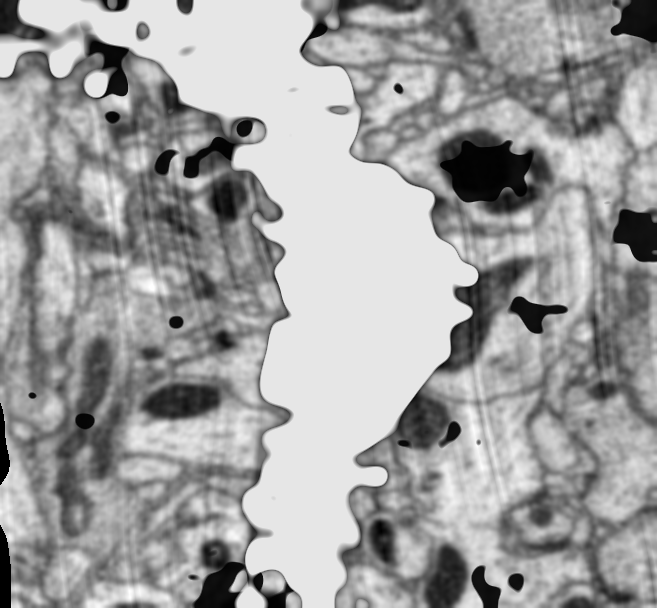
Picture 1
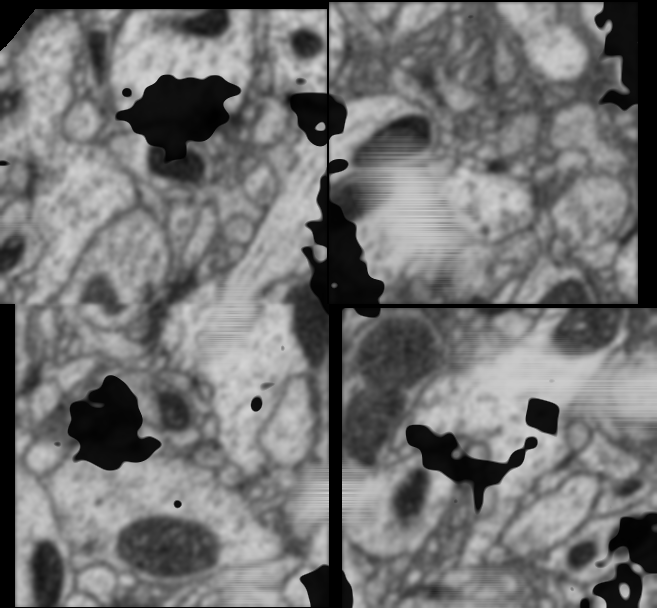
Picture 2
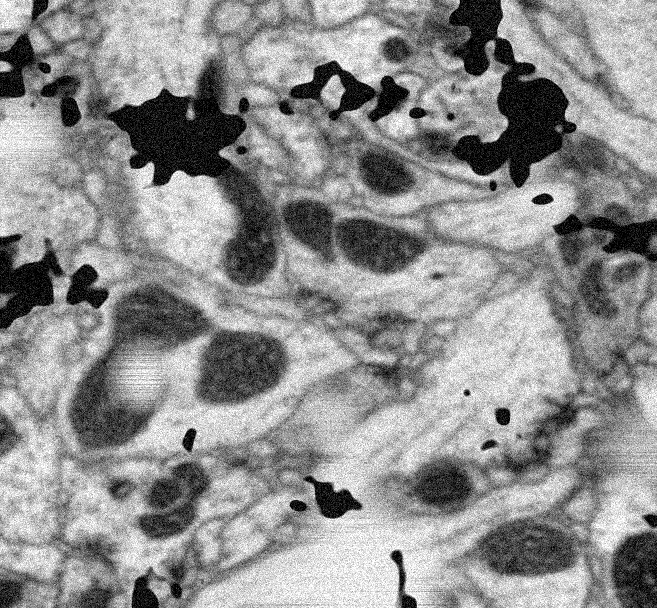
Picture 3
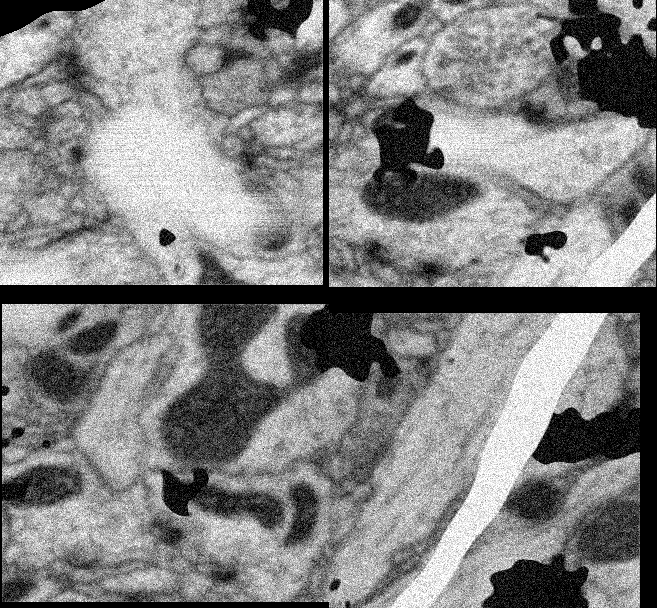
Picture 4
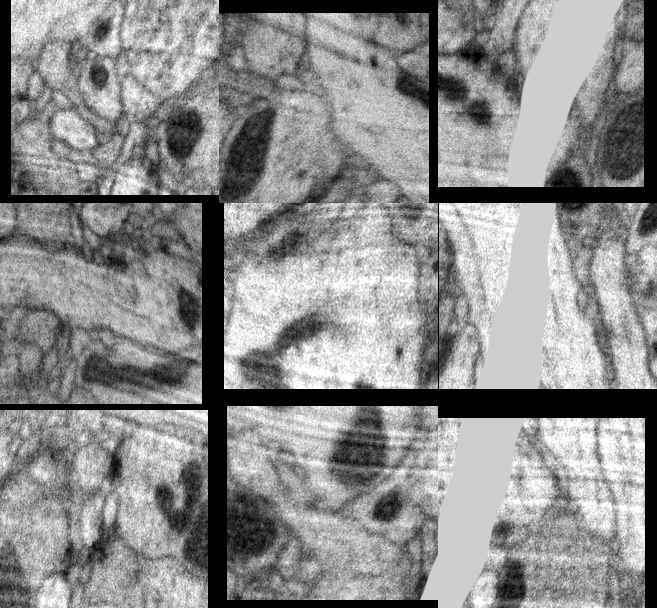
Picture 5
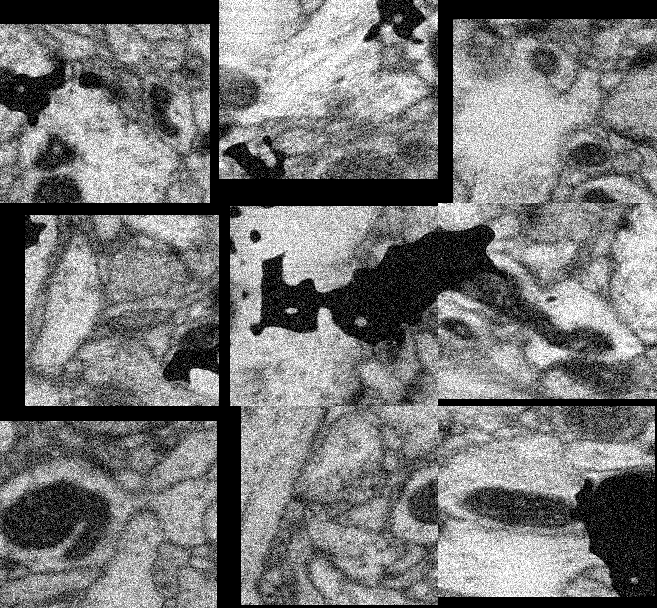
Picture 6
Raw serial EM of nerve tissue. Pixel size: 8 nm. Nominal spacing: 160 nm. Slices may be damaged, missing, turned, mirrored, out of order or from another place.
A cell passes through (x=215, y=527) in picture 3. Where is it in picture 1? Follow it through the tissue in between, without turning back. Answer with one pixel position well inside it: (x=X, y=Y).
(x=454, y=92)

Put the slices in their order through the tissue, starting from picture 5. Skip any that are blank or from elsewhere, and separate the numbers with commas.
5, 4, 3, 1, 6, 2

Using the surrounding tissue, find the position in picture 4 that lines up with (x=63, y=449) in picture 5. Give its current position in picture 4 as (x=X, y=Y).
(x=51, y=183)

